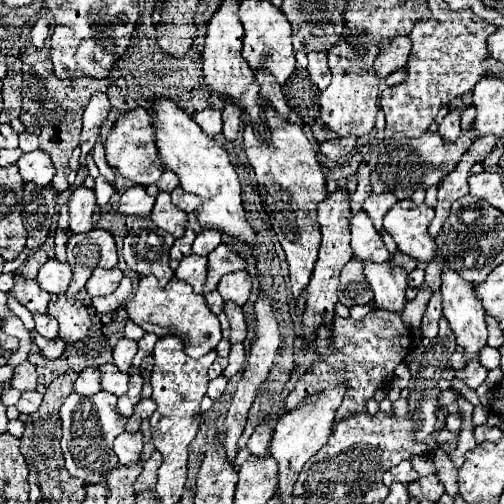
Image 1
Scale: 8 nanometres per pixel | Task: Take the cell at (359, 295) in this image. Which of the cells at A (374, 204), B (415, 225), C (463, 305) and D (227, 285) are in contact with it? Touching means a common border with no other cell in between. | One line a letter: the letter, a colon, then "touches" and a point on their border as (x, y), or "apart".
A: apart
B: apart
C: apart
D: apart

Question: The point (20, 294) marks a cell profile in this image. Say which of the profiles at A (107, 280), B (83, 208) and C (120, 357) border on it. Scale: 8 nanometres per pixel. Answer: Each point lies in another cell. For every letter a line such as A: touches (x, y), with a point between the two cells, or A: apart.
A: apart
B: apart
C: apart

